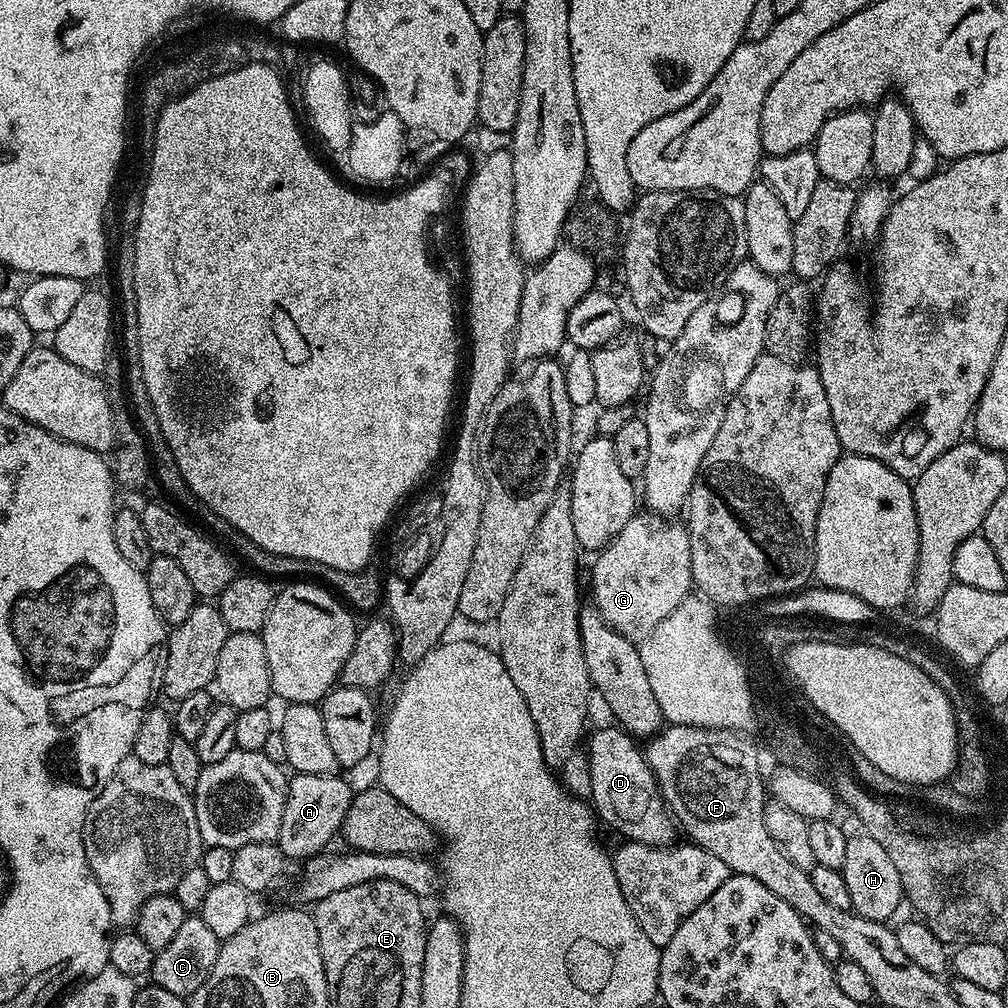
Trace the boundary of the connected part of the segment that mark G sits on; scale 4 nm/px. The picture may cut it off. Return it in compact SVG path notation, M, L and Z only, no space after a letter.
M655 514L632 516L630 522L622 526L622 534L618 534L618 538L599 549L597 556L600 557L592 564L591 603L598 610L598 614L602 614L605 624L630 641L639 642L646 639L654 630L654 626L665 620L693 591L688 529L683 523L672 523L676 522Z

